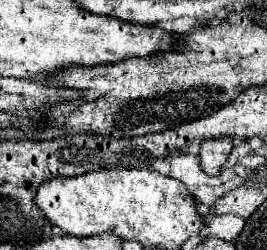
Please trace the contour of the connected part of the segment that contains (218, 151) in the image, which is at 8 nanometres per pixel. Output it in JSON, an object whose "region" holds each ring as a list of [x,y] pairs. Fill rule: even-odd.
{"region":[[[230,136],[204,140],[202,148],[200,148],[200,158],[202,158],[204,172],[210,174],[210,176],[218,176],[218,172],[220,172],[222,164],[226,162],[230,150],[232,150],[232,138]]]}

